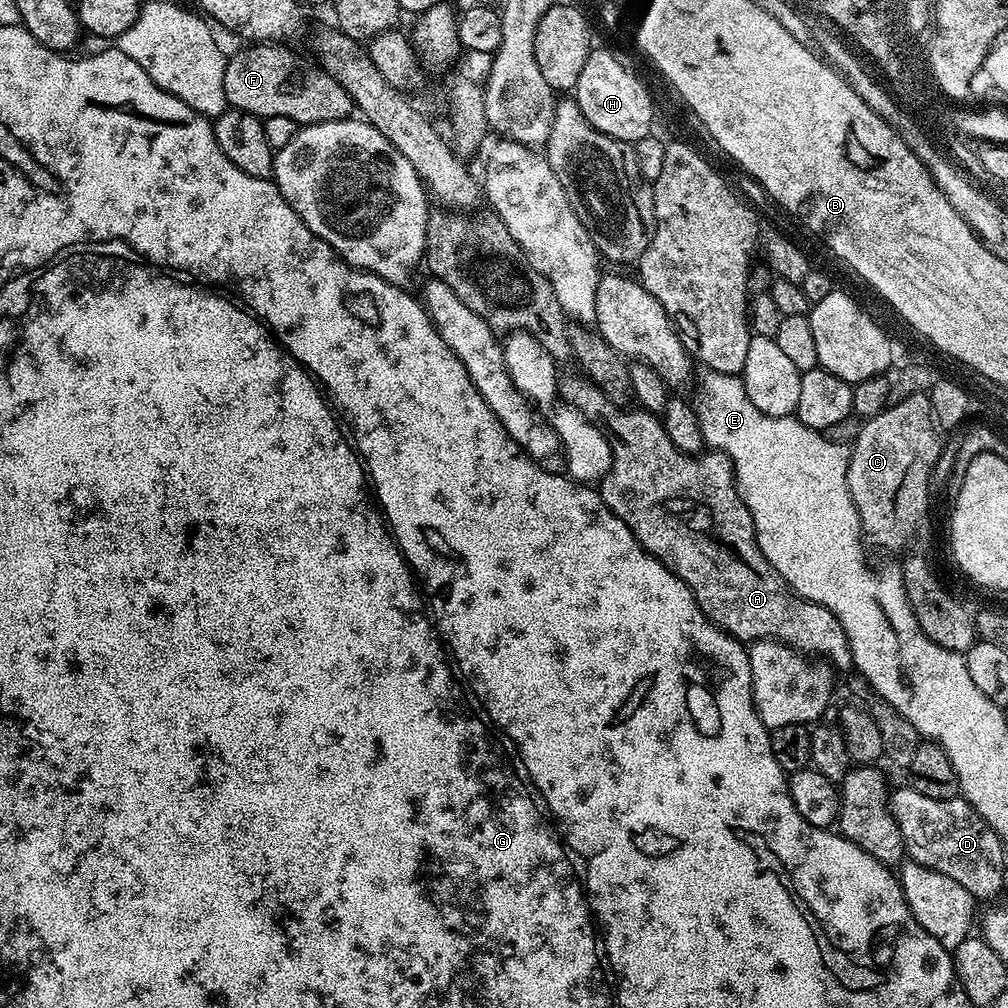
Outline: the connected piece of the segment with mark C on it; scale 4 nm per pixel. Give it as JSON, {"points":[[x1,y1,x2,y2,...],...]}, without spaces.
{"points":[[915,392,902,398,902,402,888,404,877,416,867,417,861,424,864,425,861,426,856,441,851,441,850,444,846,482,850,498,858,510,861,533,866,537,867,543,888,546,891,545,891,536,894,534,894,502,898,490,901,489,902,478,905,477,909,465,912,465,913,455,922,445,922,437,934,428,932,407,924,392]]}

